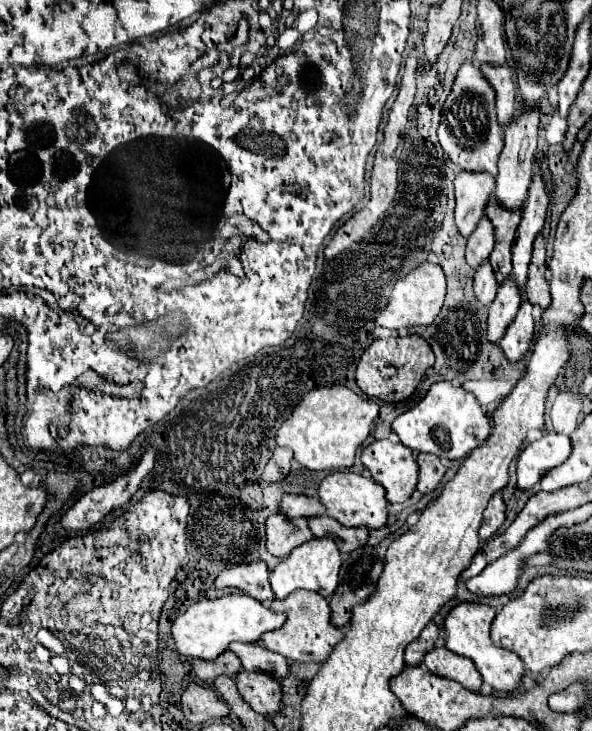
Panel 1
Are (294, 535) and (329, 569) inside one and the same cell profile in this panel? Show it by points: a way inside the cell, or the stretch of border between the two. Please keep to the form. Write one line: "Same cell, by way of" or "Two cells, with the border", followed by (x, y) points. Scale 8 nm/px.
Two cells, with the border (280, 559), (286, 558), (295, 548), (297, 548), (297, 546), (300, 546), (305, 542), (309, 542), (309, 540), (312, 540), (314, 537)

